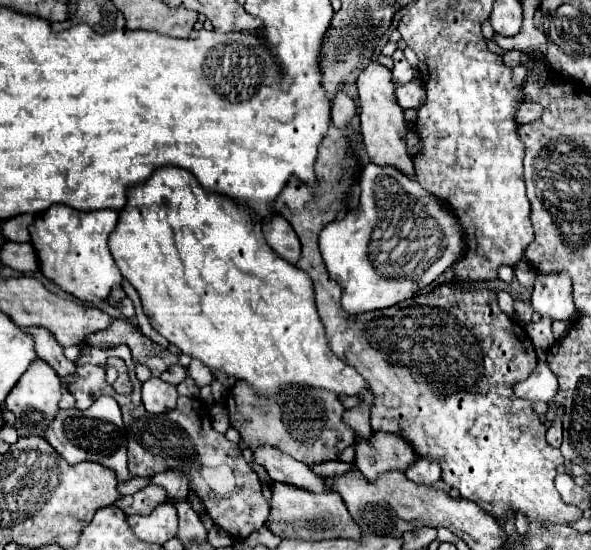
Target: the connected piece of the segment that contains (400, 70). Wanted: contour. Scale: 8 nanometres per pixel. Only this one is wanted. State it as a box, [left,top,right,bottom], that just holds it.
[393,50,415,86]

